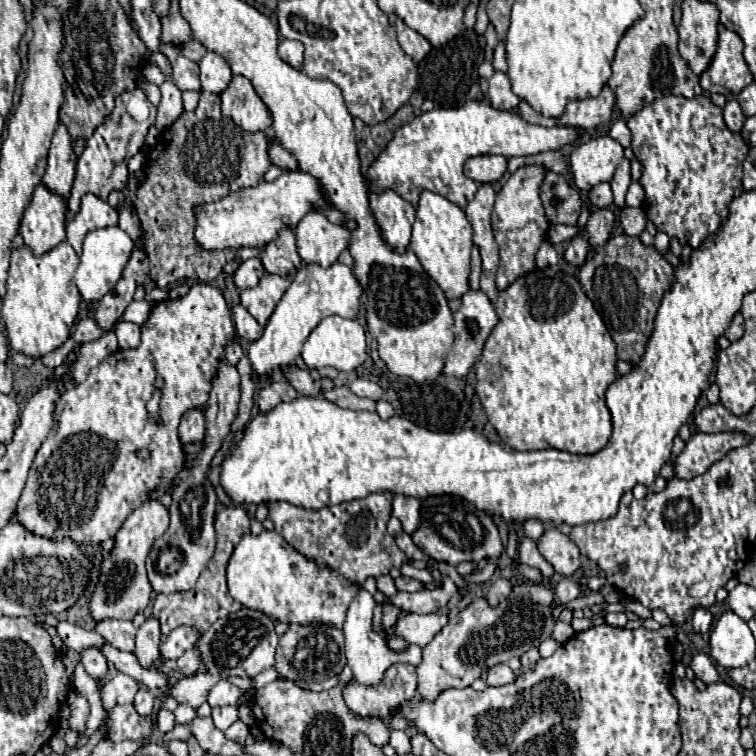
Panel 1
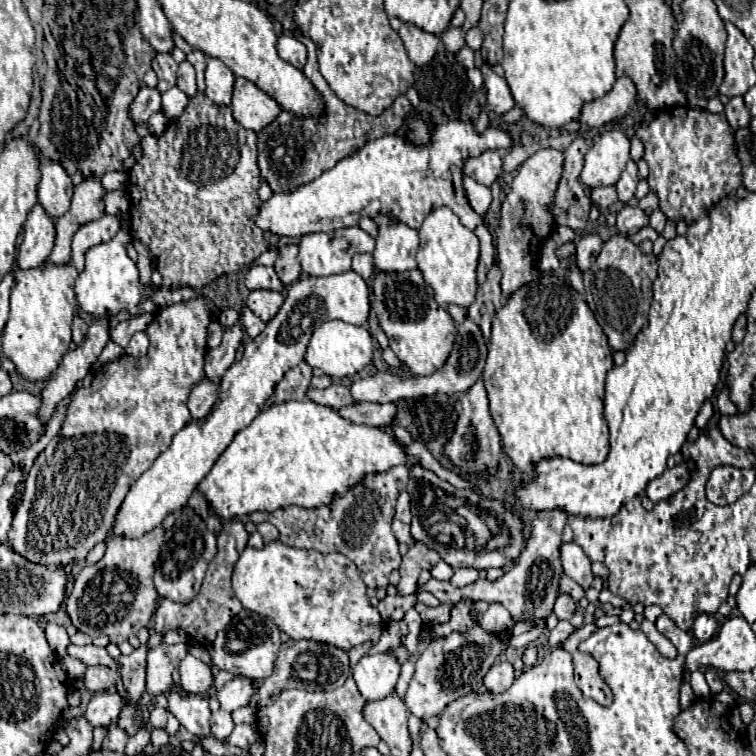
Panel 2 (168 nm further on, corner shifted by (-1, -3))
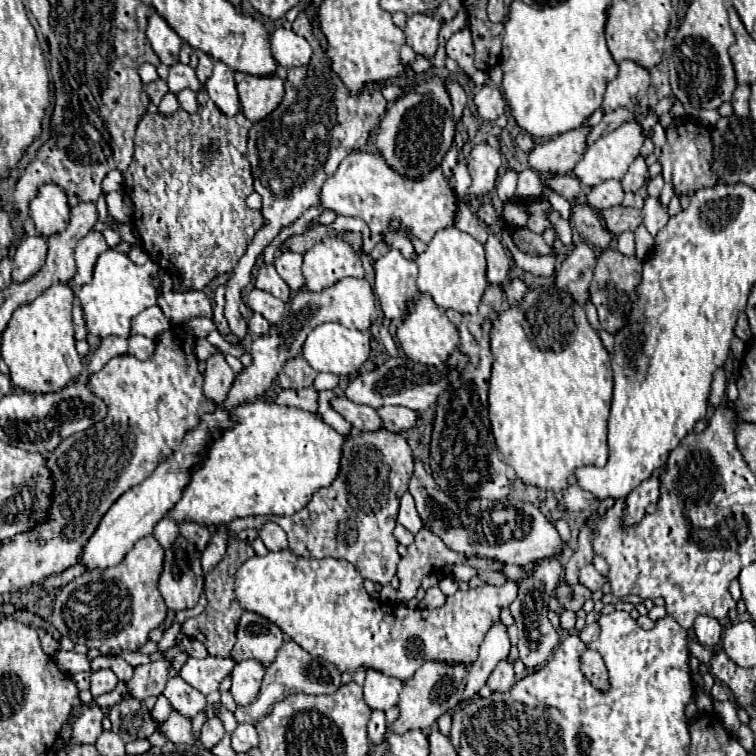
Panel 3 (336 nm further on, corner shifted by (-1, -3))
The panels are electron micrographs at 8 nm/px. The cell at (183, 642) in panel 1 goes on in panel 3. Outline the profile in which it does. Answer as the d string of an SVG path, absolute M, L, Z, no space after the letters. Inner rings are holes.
M164 657L140 665L135 668L132 679L127 683L124 697L133 696L143 702L148 697L162 695L168 677L170 677L170 661Z

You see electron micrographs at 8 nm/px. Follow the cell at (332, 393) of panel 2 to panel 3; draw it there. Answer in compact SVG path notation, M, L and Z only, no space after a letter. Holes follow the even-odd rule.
M344 395L342 397L332 397L330 403L332 403L332 409L336 409L346 421L350 421L354 427L358 427L362 431L378 431L382 427L382 421L372 407L352 403Z

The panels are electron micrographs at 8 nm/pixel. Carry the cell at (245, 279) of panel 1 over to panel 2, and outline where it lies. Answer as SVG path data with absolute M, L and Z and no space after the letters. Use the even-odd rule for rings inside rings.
M252 265L246 273L246 287L252 289L270 289L270 291L284 291L282 281L278 279L274 267L264 265Z

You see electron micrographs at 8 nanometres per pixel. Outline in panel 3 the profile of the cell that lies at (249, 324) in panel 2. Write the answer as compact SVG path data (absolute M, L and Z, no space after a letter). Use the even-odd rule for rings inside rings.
M254 313L254 315L248 319L248 331L250 331L252 335L256 335L256 337L266 335L266 333L270 331L270 323L268 323L262 315Z

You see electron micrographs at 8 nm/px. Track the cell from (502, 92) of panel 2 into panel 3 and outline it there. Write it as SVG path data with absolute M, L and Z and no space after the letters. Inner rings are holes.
M484 85L480 89L480 93L476 93L474 103L478 107L478 115L486 121L498 119L506 109L506 101L504 101L502 91L498 87L492 87L492 85Z

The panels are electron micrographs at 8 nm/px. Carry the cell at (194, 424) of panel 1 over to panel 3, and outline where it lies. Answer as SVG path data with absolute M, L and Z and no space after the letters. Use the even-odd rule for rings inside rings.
M222 353L212 355L206 361L206 373L204 373L204 385L202 385L206 399L212 403L224 401L232 381L234 381L234 371L224 361L224 355Z

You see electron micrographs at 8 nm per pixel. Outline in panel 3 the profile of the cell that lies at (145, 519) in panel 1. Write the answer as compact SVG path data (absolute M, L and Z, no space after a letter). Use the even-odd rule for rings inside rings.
M146 535L118 565L102 571L86 571L62 587L56 595L52 625L60 631L60 635L70 637L74 643L100 649L104 655L118 649L140 649L148 643L148 633L164 621L168 611L162 595L158 593L162 561L162 545L152 535Z

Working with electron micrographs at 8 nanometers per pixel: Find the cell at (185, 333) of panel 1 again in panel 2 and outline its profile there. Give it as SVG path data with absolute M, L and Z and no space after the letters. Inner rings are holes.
M196 297L166 309L158 309L156 319L148 325L150 349L146 357L134 359L122 355L120 359L106 363L94 377L92 385L80 387L74 393L74 401L68 407L66 421L56 437L34 461L28 477L24 499L14 513L14 521L8 533L8 547L22 555L24 559L38 565L58 565L66 567L72 561L84 559L88 551L102 543L112 529L116 511L124 501L130 485L164 453L172 437L192 421L192 415L186 407L192 387L204 379L204 355L208 325L214 319L214 305L208 297Z

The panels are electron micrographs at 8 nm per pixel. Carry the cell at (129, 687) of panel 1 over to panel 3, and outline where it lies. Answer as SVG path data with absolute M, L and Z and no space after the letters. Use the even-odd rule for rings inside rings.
M90 705L72 725L72 739L70 743L96 743L102 733L102 719L104 711L98 705Z

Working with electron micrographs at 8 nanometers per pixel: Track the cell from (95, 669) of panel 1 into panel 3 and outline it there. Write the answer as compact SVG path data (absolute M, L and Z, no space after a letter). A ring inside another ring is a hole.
M110 669L94 671L92 677L90 677L90 693L94 697L104 695L104 693L110 693L116 687L116 683L118 683L118 679L116 679L116 675Z

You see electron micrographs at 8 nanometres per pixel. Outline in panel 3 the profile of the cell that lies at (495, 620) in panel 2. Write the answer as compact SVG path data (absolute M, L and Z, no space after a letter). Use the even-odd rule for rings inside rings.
M502 621L492 623L492 627L488 629L488 635L484 637L484 641L480 645L478 659L470 667L470 675L468 675L468 685L466 685L466 691L464 691L464 699L470 699L472 695L476 695L480 691L480 687L486 685L486 679L490 677L490 673L494 671L494 667L502 659L508 659L510 647L512 645L510 645L510 637L508 637L506 625Z

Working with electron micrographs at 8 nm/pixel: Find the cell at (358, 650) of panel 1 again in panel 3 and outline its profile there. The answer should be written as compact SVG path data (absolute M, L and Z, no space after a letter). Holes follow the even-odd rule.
M368 669L364 681L364 701L370 709L390 709L398 703L398 693L402 691L400 679L392 679L382 671Z

